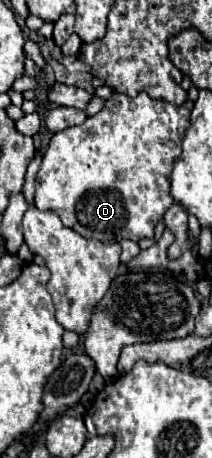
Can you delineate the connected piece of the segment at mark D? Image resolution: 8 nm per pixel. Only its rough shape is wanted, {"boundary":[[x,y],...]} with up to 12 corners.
{"boundary":[[113,92],[53,134],[35,206],[153,238],[189,110]]}

